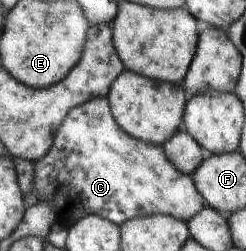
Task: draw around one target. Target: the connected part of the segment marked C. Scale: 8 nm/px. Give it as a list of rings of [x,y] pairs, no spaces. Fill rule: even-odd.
[[[106,97],[91,98],[83,105],[71,109],[55,133],[51,149],[45,157],[33,164],[33,169],[33,189],[38,201],[55,205],[59,209],[58,219],[64,223],[89,214],[100,215],[117,225],[146,215],[170,215],[187,223],[207,205],[192,177],[181,173],[162,147],[143,143],[127,135],[117,125]]]

